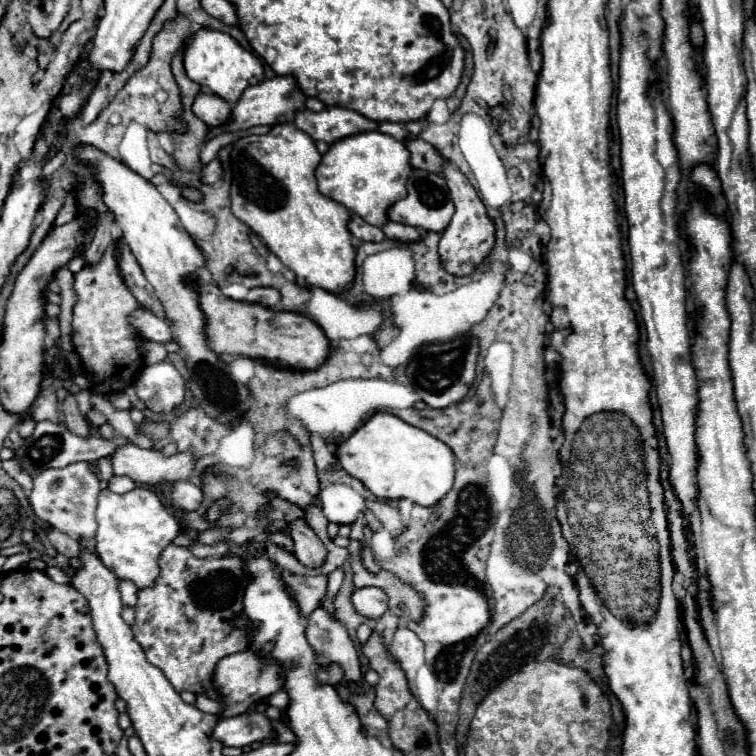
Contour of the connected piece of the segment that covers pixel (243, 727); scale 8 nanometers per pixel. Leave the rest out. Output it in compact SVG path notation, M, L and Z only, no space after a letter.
M242 714L234 718L218 720L212 730L212 736L224 746L250 746L252 742L260 742L264 738L272 738L272 724L266 714Z

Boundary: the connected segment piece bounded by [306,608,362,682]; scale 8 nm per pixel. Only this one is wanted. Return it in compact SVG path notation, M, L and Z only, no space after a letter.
M316 608L308 616L308 642L320 654L320 664L340 664L348 680L360 680L358 652L344 628L326 608Z

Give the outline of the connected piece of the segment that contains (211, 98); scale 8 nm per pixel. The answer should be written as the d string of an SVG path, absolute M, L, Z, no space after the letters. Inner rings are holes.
M200 92L192 104L192 112L200 120L204 120L208 126L224 124L230 116L230 108L232 106L226 100L222 100L216 94L208 94L208 92Z

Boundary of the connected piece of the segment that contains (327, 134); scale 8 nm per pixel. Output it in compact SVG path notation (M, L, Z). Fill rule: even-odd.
M326 106L320 112L312 112L308 108L298 110L294 116L294 126L306 132L312 140L322 140L326 144L332 144L350 134L376 130L378 124L354 110L340 106Z

